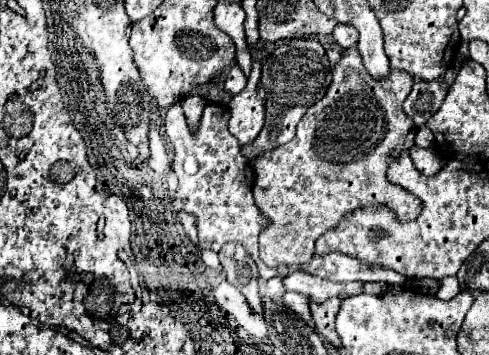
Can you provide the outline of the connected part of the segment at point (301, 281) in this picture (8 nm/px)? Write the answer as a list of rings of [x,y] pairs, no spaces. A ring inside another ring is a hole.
[[[302,270],[290,272],[288,276],[284,276],[282,284],[284,284],[286,292],[298,292],[304,298],[308,298],[310,302],[318,302],[318,304],[332,296],[340,296],[340,294],[356,296],[356,294],[364,292],[364,284],[360,284],[360,282],[336,284],[336,282],[328,282],[324,278],[312,276],[308,272],[302,272]]]

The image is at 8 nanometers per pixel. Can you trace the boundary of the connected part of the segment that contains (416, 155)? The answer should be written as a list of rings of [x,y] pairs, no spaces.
[[[410,148],[410,158],[414,166],[426,176],[436,174],[447,162],[445,157],[437,154],[437,150],[432,148]]]

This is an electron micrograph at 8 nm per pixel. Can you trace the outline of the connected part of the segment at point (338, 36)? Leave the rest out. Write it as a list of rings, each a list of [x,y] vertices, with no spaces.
[[[338,24],[332,32],[332,38],[342,46],[342,48],[352,48],[358,42],[358,32],[356,28],[348,26],[348,24]]]

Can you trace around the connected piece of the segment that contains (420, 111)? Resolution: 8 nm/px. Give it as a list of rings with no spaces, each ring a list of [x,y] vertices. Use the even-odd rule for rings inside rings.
[[[416,80],[410,96],[404,102],[404,112],[414,120],[416,126],[422,126],[440,108],[440,104],[444,102],[444,96],[446,96],[446,90],[442,88],[440,80],[434,80],[434,82]]]

